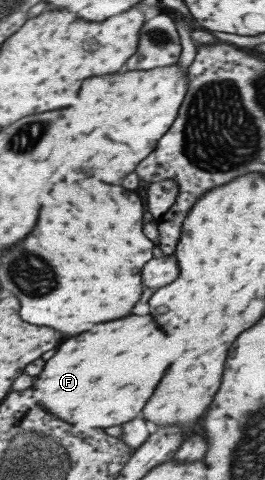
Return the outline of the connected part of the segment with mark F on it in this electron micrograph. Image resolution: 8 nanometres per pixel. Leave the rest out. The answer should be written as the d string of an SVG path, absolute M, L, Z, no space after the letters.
M125 316L121 320L97 324L91 332L81 332L55 350L45 362L33 388L41 408L69 422L85 422L89 428L119 426L137 418L163 372L167 358L163 352L167 336L153 324L151 316Z

